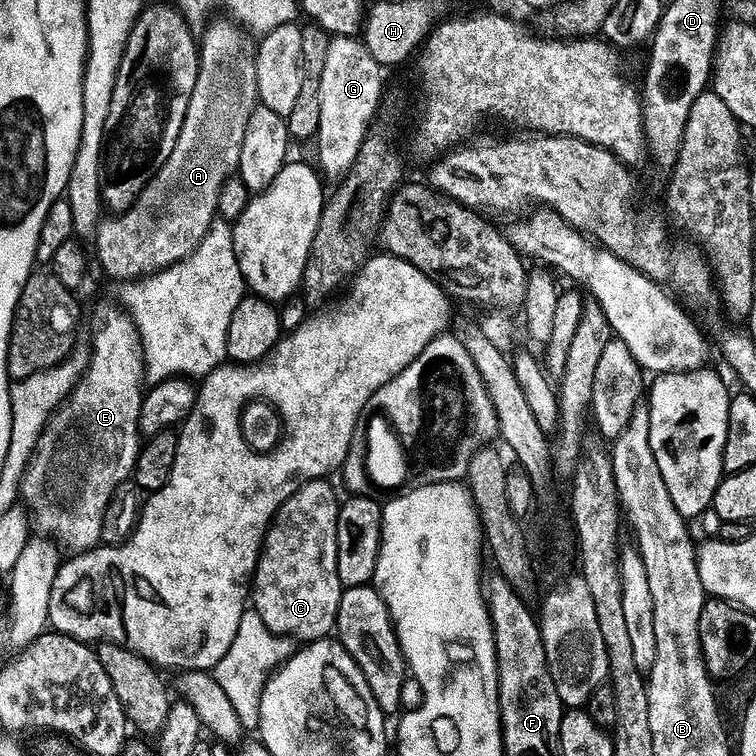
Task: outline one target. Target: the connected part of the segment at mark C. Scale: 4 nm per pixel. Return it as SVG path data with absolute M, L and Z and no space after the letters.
M322 479L302 484L280 507L280 513L272 521L268 534L264 537L264 547L260 553L260 561L256 564L254 583L250 588L254 609L265 626L273 635L288 637L295 642L329 639L336 632L338 606L342 606L345 588L338 578L338 514L342 500L341 497L336 497L335 490L328 483L327 479Z

